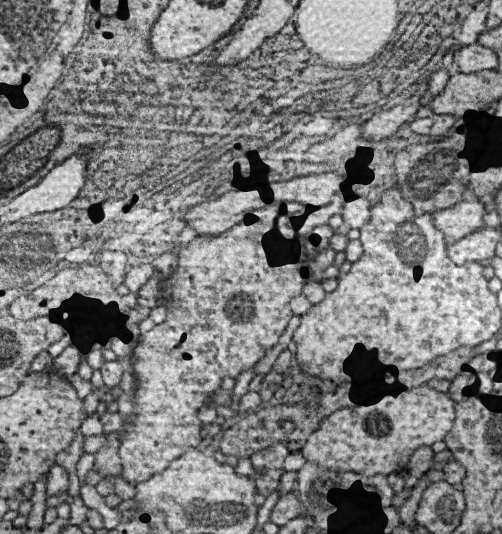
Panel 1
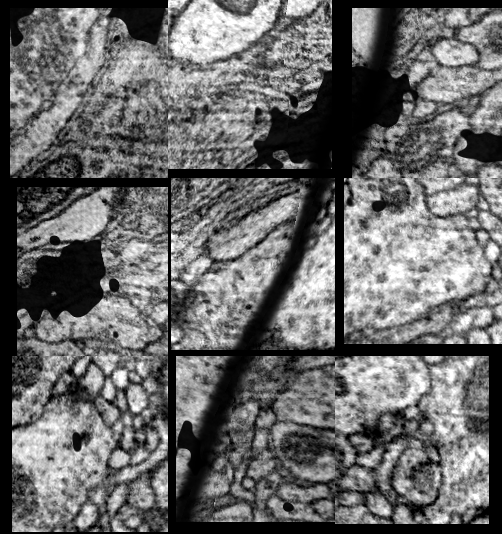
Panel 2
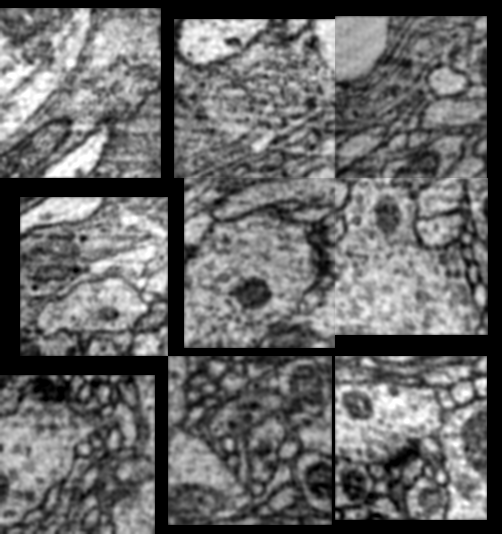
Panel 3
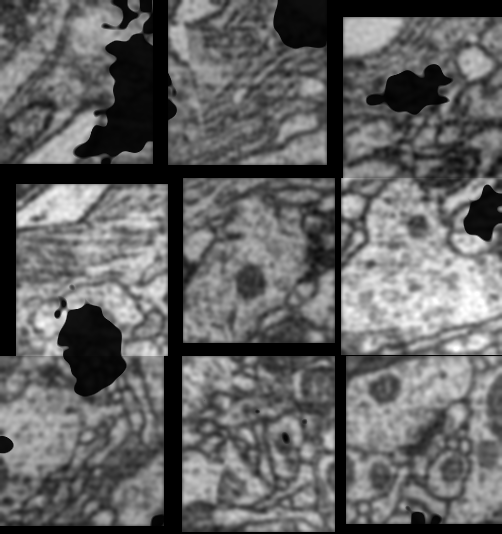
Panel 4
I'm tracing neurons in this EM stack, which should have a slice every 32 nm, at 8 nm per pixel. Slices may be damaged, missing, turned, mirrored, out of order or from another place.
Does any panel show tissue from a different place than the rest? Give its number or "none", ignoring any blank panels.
none

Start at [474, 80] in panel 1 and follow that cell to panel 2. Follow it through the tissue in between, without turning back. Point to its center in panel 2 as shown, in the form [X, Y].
[449, 84]

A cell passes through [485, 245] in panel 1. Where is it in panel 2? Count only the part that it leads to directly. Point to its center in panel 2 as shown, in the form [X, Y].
[451, 203]

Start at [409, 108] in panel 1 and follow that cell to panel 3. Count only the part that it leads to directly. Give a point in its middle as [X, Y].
[371, 139]

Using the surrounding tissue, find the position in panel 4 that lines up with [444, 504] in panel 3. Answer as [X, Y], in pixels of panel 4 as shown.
[464, 475]

